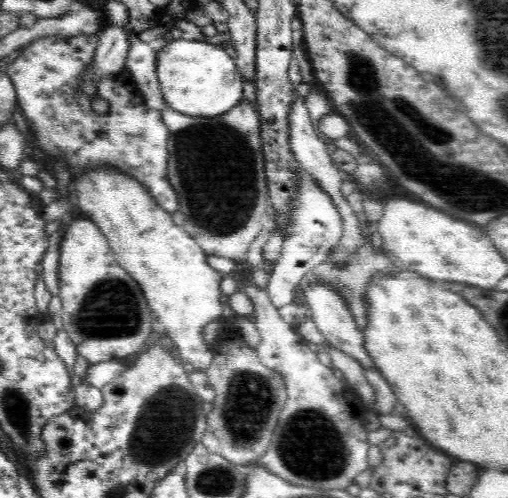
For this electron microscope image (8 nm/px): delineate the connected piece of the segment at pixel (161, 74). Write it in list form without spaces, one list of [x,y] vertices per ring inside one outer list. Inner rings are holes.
[[[175,39],[160,46],[156,54],[156,75],[166,104],[173,110],[196,117],[225,114],[245,97],[246,86],[235,60],[225,49],[207,40]]]

